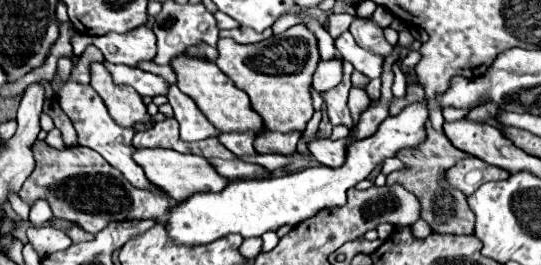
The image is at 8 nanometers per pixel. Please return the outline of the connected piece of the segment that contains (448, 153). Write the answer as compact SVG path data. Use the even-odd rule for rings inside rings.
M429 120L425 126L427 126L427 138L423 144L403 148L397 152L397 158L403 162L403 170L391 172L387 176L387 186L401 184L411 194L415 194L417 200L421 202L421 218L431 226L435 234L473 234L475 214L467 204L467 196L461 190L453 188L445 178L445 172L459 160L463 160L467 154L459 152L443 132L433 130Z

